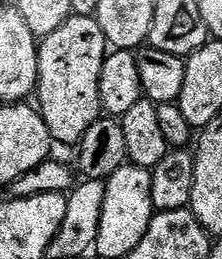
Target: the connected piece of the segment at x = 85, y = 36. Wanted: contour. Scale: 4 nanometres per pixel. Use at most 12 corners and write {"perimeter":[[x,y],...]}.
{"perimeter":[[97,16],[38,46],[36,105],[51,142],[77,146],[103,116],[108,52]]}

